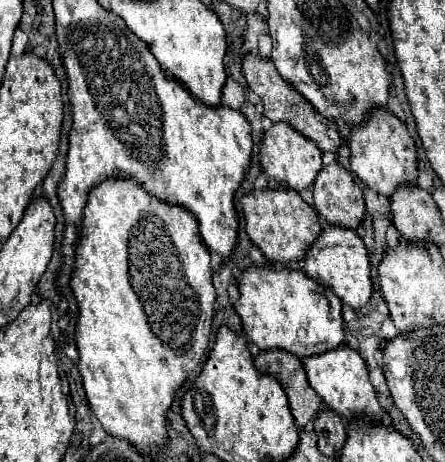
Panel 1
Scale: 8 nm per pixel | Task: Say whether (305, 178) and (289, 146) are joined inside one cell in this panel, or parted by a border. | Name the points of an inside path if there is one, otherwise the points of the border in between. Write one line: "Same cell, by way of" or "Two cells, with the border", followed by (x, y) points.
Same cell, by way of (297, 161)

